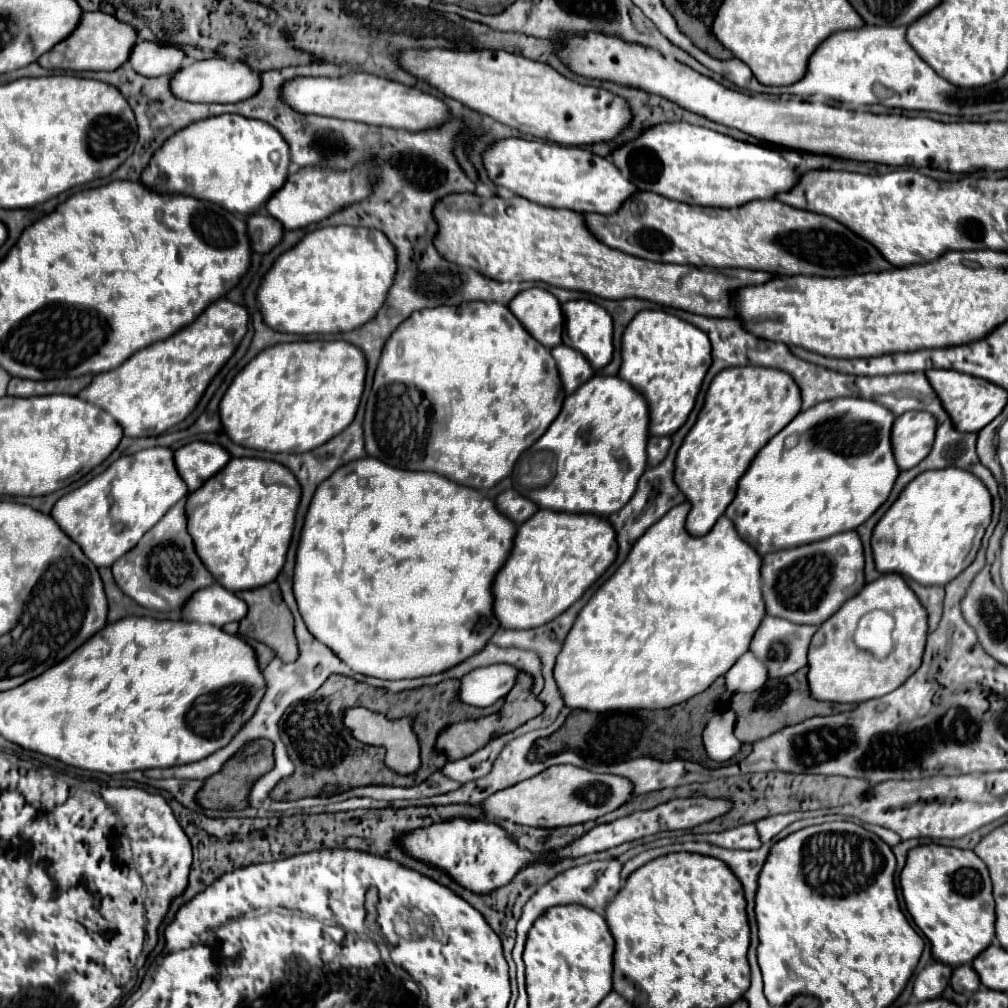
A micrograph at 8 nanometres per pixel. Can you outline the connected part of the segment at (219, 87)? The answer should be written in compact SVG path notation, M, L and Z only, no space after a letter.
M211 58L183 66L177 74L171 76L171 90L177 98L187 102L219 102L233 104L245 98L251 98L261 88L261 78L245 62L229 62L225 58Z

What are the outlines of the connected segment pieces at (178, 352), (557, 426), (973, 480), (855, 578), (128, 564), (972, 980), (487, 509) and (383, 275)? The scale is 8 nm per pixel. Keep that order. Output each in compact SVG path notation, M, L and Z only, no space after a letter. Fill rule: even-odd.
M217 300L197 318L197 322L193 322L185 330L173 334L171 338L163 342L151 344L135 352L127 362L123 362L123 366L111 372L97 374L93 382L85 390L79 392L79 398L107 410L117 420L117 424L123 428L125 436L133 436L133 438L159 436L167 432L169 428L173 428L175 424L183 422L195 410L195 406L199 404L211 380L227 364L227 360L233 356L239 342L247 334L247 322L249 322L249 314L243 306L233 304L231 300Z
M603 374L593 376L589 382L585 382L585 386L577 388L577 392L565 398L565 406L557 416L557 420L534 443L534 450L546 450L555 455L557 471L555 478L547 486L531 490L529 498L535 500L541 508L557 512L591 512L591 514L609 516L621 510L633 496L637 482L647 466L647 454L645 454L647 438L649 438L649 404L645 396L639 390L635 390L629 382L621 380L619 376L603 376Z
M943 468L919 474L905 486L873 530L875 566L881 574L899 572L923 586L945 586L977 556L991 516L991 494L971 472Z
M857 532L835 534L813 544L767 554L761 568L767 614L795 624L819 626L865 586L863 566L865 554Z
M181 498L141 540L139 544L121 556L113 564L113 576L117 586L133 598L137 604L159 610L159 612L181 612L187 600L201 588L211 586L215 578L201 562L199 554L195 552L193 538L187 532L187 516L185 516L185 502Z
M963 964L963 966L957 966L955 970L953 970L953 976L951 976L951 988L955 990L955 992L963 992L963 990L967 990L967 992L975 992L977 988L979 988L979 976L977 976L977 972L973 970L973 966L969 966L969 964Z
M371 456L361 458L357 462L351 462L335 470L331 478L319 484L311 500L311 506L305 516L299 548L297 548L297 564L295 564L295 576L293 576L293 592L299 604L299 612L309 632L319 642L329 646L351 670L359 674L387 678L387 680L403 680L403 678L421 678L421 676L447 672L449 668L479 654L485 648L485 644L491 640L491 636L501 628L493 612L491 586L493 586L495 574L501 570L501 566L509 558L515 532L517 532L517 526L513 526L513 522L509 522L509 518L505 518L497 510L495 502L491 502L489 498L483 498L475 488L461 486L435 472L407 472L407 470L391 468L385 462Z
M355 226L319 228L275 260L259 288L261 314L265 324L277 332L351 332L377 316L395 274L397 252L379 230Z

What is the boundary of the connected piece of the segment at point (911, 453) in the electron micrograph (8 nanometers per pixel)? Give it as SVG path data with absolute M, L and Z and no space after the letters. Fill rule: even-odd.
M905 412L893 422L893 454L901 470L911 470L929 456L935 438L935 418L929 412Z

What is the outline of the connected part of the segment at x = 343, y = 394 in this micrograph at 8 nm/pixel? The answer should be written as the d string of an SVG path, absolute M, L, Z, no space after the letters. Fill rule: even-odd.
M345 340L275 344L259 352L225 392L219 414L227 436L241 446L267 452L309 452L353 422L363 390L367 362Z

